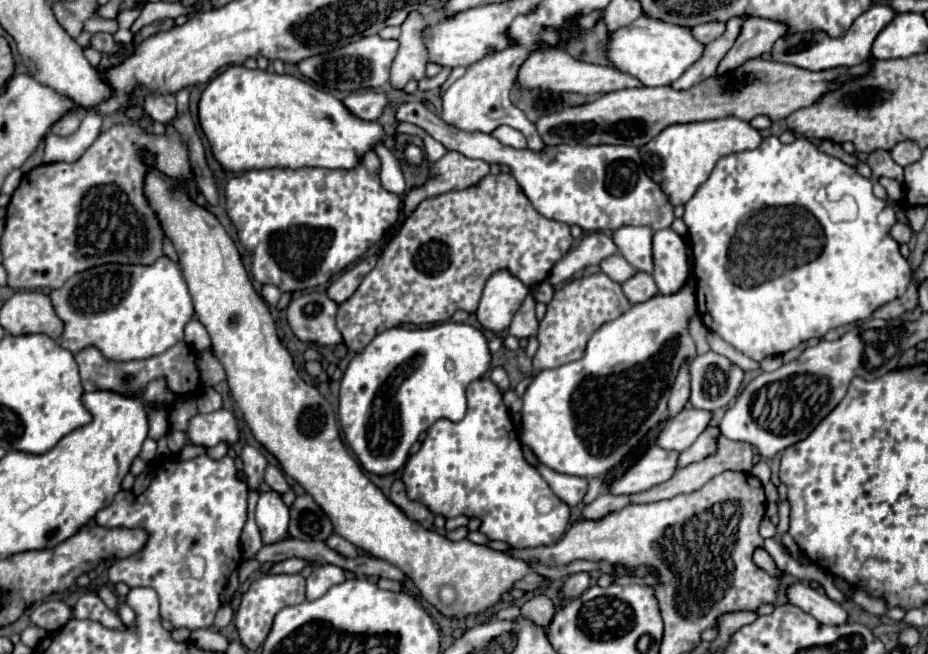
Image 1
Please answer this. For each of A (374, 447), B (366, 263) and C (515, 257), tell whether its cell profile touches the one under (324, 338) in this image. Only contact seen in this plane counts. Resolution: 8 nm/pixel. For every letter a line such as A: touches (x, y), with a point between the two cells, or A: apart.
A: apart
B: touches (330, 297)
C: touches (337, 326)

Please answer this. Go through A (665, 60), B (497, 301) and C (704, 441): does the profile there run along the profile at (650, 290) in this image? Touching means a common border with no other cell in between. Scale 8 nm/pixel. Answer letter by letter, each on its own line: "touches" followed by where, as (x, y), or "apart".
A: apart
B: apart
C: apart

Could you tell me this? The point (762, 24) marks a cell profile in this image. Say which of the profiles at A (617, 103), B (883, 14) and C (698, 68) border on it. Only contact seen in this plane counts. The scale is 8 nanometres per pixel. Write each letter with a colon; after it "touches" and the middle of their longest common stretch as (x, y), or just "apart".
A: touches (738, 64)
B: touches (775, 41)
C: touches (732, 45)

